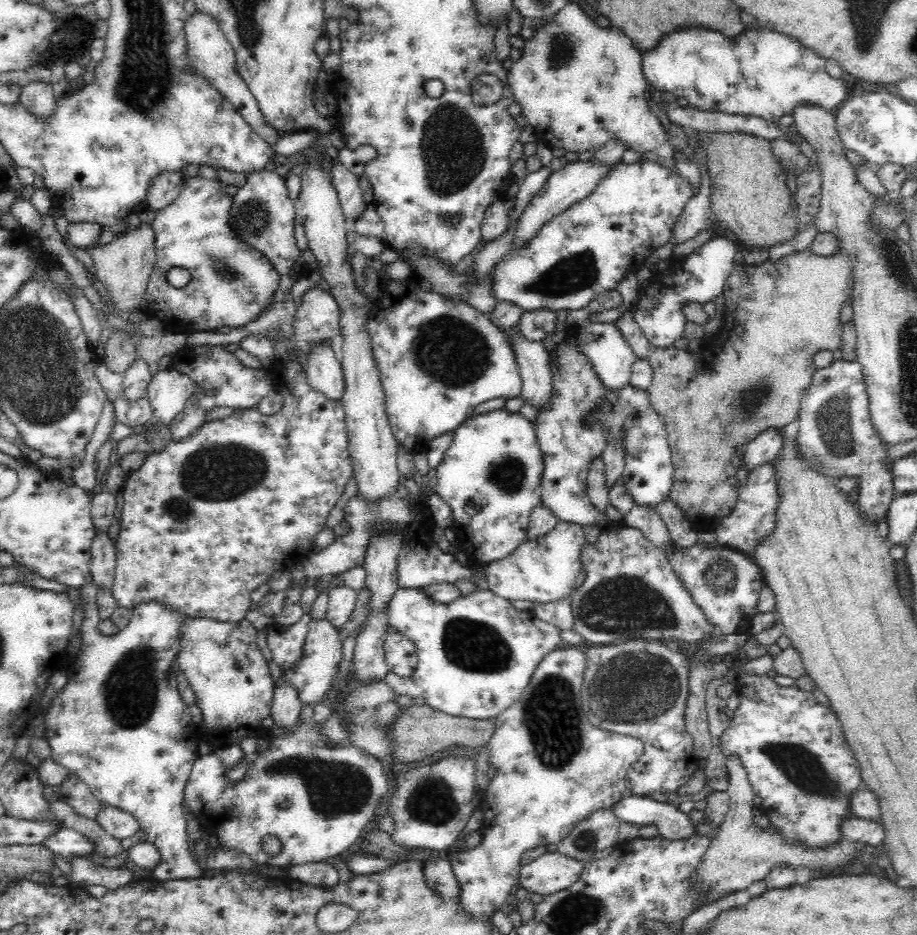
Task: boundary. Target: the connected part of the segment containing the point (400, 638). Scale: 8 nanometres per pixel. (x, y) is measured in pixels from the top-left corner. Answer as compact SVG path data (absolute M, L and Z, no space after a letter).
M389 623L386 624L383 653L389 672L397 679L407 681L414 674L418 662L416 645Z

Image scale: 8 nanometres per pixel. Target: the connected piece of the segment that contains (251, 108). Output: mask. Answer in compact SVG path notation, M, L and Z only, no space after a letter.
M196 11L193 16L187 17L185 33L188 49L190 50L190 55L192 55L190 62L193 70L197 70L198 74L205 76L216 90L219 90L226 99L230 100L230 103L234 105L235 109L239 111L239 114L248 122L248 125L266 143L272 146L278 143L284 135L278 135L278 131L266 123L266 118L262 115L257 100L254 99L254 96L249 91L248 85L246 85L242 77L237 73L234 49L228 42L228 39L224 37L224 33L218 29L218 23L212 17Z

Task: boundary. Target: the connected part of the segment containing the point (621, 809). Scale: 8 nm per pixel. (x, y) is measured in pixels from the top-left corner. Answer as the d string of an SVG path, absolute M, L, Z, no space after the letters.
M632 794L618 799L611 807L618 822L633 825L653 825L656 833L666 840L682 840L694 836L694 825L686 813L669 803L660 803L651 797Z

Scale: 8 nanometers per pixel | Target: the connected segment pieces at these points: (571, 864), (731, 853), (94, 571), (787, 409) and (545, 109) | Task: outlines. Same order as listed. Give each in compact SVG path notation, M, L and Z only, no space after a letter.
M547 852L521 866L518 886L530 892L551 895L570 888L580 877L585 863L564 854Z
M738 755L727 758L727 769L729 785L726 791L729 794L729 811L724 822L717 828L715 839L711 839L708 852L702 857L700 866L695 870L695 880L699 882L701 892L707 894L709 902L722 898L728 892L748 888L753 882L762 880L770 869L778 865L786 865L794 870L803 868L813 875L819 875L820 870L843 868L859 855L857 853L861 850L861 844L848 839L842 838L838 844L826 848L807 848L801 842L787 842L771 825L768 828L758 827L754 823L754 791L750 787L742 763L738 761Z
M106 533L97 534L91 546L91 583L98 590L113 592L117 550Z
M807 248L774 262L767 260L759 265L738 263L734 267L732 274L726 279L722 292L725 303L722 315L722 329L709 338L709 341L701 346L698 353L688 353L678 350L674 346L652 349L648 361L654 371L654 380L647 388L647 393L652 408L664 419L667 439L671 448L671 462L674 467L674 474L669 498L681 507L681 511L686 515L696 532L700 530L714 531L722 518L734 510L740 489L738 479L736 479L736 472L738 472L741 462L738 448L742 444L747 445L752 442L762 431L776 426L786 426L798 417L802 395L811 384L812 376L817 369L813 361L814 354L818 350L833 351L840 346L840 334L843 325L840 324L840 310L842 310L844 304L847 304L848 298L852 298L853 286L853 260L851 260L849 254L841 252L841 250L838 250L832 256L826 257L818 256L810 248Z
M568 1L562 7L562 10L559 10L553 17L546 19L546 26L538 29L536 36L534 36L532 40L525 42L521 57L508 71L507 81L513 93L513 102L520 105L522 108L522 116L526 118L528 125L534 127L537 140L548 144L550 147L556 146L556 148L562 148L565 152L575 152L582 158L584 156L589 156L589 154L599 149L601 146L608 144L610 141L622 142L626 150L633 150L634 152L654 151L662 147L669 140L663 124L660 122L659 118L656 117L653 106L644 97L646 89L649 88L649 84L642 74L641 53L641 51L636 50L632 41L626 37L622 31L614 27L607 29L598 27L584 10L580 9L575 3Z

